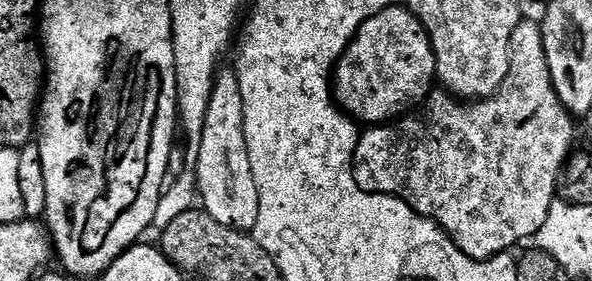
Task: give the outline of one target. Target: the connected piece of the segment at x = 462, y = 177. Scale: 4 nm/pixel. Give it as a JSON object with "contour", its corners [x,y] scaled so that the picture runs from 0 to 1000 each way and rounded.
{"contour":[[[880,78],[865,117],[861,149],[861,256],[858,274],[838,317],[834,338],[821,352],[796,363],[792,374],[777,374],[775,356],[752,317],[735,317],[726,327],[725,352],[706,384],[704,395],[681,409],[671,431],[660,431],[650,445],[625,445],[605,484],[605,512],[598,534],[598,626],[601,658],[630,694],[667,694],[682,712],[703,758],[716,776],[733,779],[755,829],[762,858],[777,883],[791,915],[799,922],[829,922],[840,907],[867,897],[873,865],[887,851],[900,854],[919,786],[926,776],[926,751],[946,680],[946,626],[966,548],[963,520],[970,509],[971,413],[956,391],[956,377],[946,359],[946,345],[936,313],[936,292],[926,246],[926,217],[919,189],[919,146],[916,142],[916,100],[910,85]]]}

